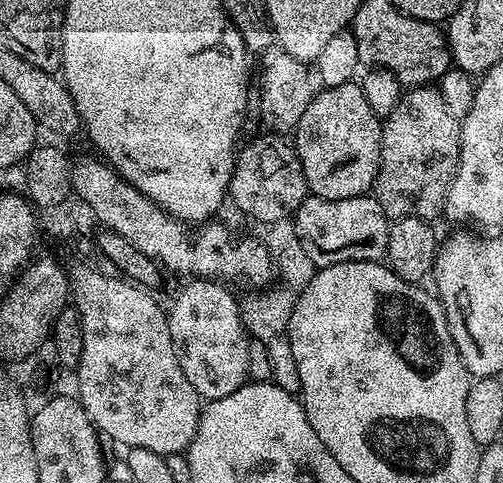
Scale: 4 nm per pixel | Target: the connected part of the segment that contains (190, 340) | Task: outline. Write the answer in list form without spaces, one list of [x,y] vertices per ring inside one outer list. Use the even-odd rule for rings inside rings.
[[[204,278],[190,279],[188,284],[168,307],[168,329],[171,331],[172,345],[176,358],[188,382],[196,388],[204,401],[218,400],[234,393],[248,379],[250,341],[241,318],[240,301],[225,287],[224,283]]]

